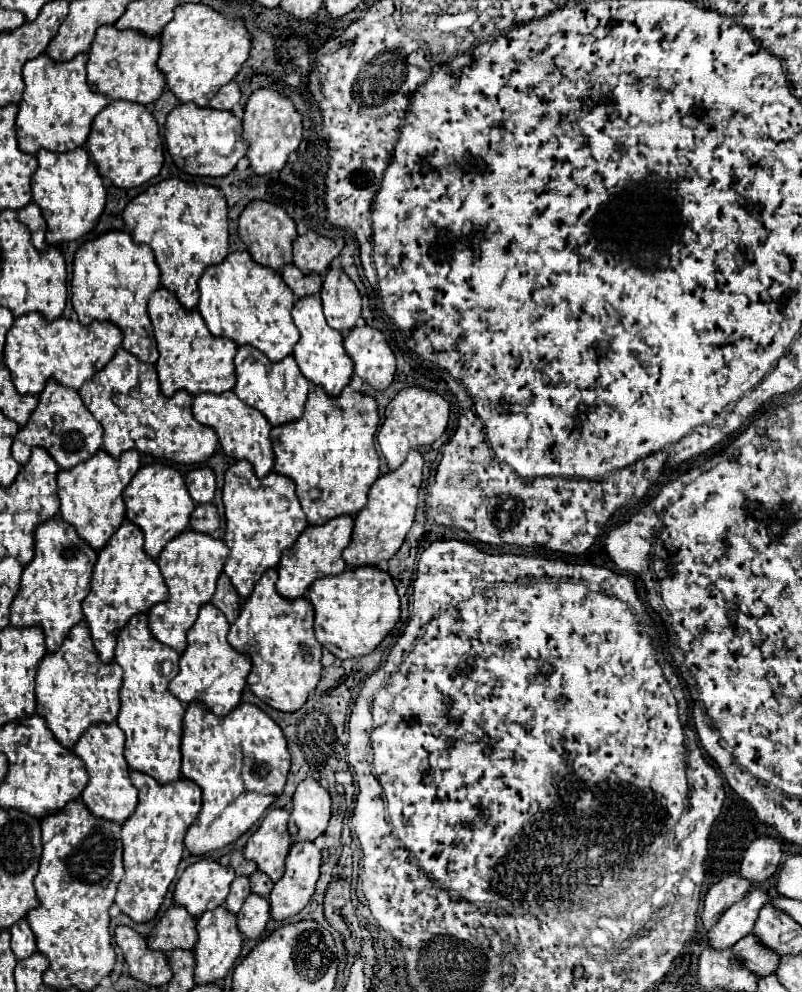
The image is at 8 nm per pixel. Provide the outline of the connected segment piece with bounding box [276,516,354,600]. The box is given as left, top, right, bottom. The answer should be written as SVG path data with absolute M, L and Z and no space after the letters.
M338 516L326 524L320 526L306 526L304 532L298 536L296 544L282 554L280 564L278 564L278 582L276 588L282 592L284 598L300 598L308 592L308 586L322 576L330 574L340 574L346 570L346 562L342 560L342 550L350 544L352 540L352 526L354 518L352 516Z

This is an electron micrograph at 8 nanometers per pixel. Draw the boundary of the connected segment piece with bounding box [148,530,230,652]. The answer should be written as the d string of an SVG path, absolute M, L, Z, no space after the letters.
M184 530L174 540L170 540L170 544L166 544L166 548L162 550L156 562L168 586L168 600L152 606L148 612L150 630L162 644L170 644L170 648L184 652L186 632L196 622L200 606L210 602L216 588L216 580L226 562L228 550L230 548L226 546L224 540L212 538L210 534L194 532L194 530Z

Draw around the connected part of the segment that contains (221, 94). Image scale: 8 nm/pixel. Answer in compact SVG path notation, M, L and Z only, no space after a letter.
M232 80L230 84L224 84L216 92L216 96L210 100L210 106L218 110L232 110L232 106L238 104L238 100L240 100L240 90L238 90L238 84Z

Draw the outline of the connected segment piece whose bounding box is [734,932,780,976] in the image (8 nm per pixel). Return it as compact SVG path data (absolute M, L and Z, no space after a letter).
M750 932L750 936L744 936L734 944L734 956L740 956L742 962L758 976L766 976L774 972L780 964L778 956L774 952L766 952L766 946L760 944L760 940Z

